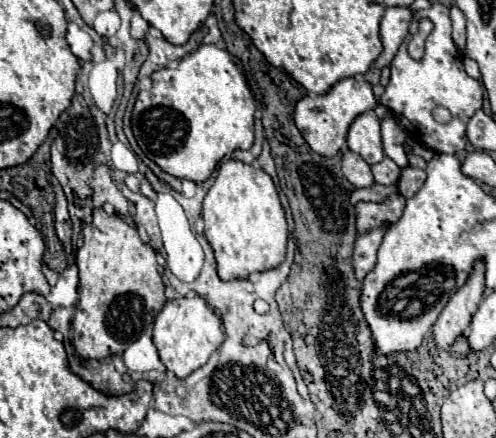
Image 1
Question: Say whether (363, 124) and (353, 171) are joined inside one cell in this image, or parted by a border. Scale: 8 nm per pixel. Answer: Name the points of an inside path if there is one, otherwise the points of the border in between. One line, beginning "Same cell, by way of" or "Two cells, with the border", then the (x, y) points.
Two cells, with the border (346, 148), (350, 148), (354, 153), (360, 155), (371, 166)

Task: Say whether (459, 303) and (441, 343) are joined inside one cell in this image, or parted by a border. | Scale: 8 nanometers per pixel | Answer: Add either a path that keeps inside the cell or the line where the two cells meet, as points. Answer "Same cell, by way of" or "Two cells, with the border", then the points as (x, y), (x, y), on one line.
Same cell, by way of (447, 333)

